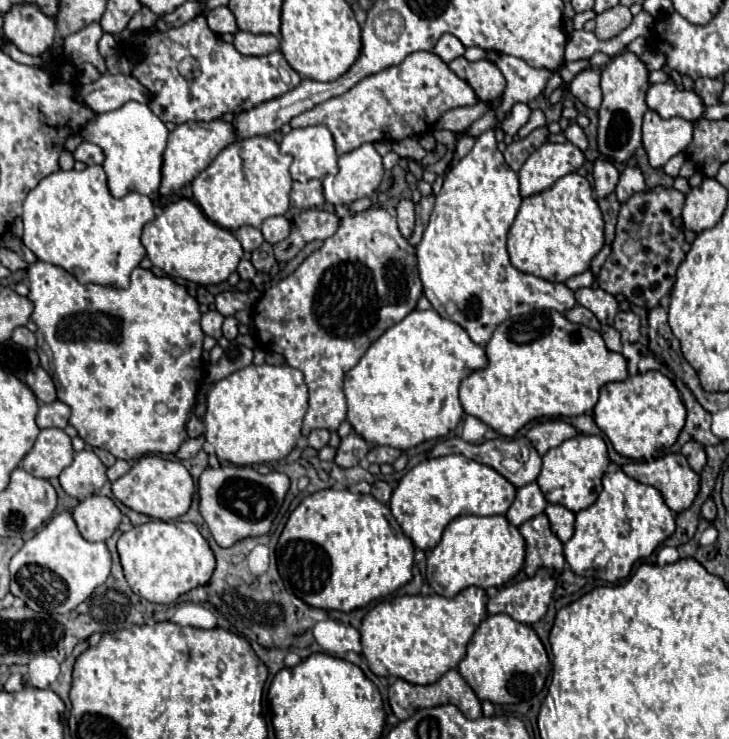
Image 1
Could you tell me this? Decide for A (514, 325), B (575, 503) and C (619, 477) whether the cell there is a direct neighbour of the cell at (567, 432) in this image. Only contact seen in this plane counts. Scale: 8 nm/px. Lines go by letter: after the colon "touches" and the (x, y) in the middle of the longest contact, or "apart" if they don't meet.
A: touches (549, 417)
B: touches (560, 444)
C: apart

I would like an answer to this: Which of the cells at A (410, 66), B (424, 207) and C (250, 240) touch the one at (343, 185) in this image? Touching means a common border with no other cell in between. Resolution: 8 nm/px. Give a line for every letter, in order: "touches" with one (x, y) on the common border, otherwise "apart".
A: touches (356, 148)
B: apart
C: apart

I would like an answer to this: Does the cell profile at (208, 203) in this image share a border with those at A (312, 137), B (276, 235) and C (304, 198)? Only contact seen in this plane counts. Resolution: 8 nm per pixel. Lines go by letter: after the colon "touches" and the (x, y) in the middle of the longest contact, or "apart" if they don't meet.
A: touches (291, 161)
B: touches (272, 216)
C: touches (288, 195)

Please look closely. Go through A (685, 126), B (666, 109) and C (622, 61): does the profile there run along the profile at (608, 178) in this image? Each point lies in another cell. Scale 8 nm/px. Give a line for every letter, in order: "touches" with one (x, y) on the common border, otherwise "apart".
A: apart
B: apart
C: touches (610, 160)

